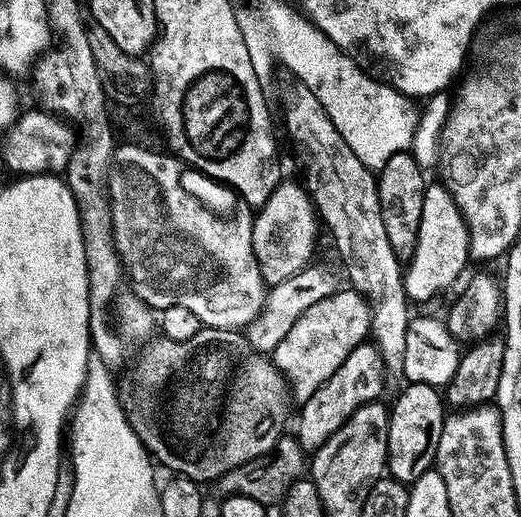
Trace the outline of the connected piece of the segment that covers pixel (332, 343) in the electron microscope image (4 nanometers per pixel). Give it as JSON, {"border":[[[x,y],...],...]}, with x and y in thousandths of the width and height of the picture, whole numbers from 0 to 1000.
{"border":[[[641,567],[585,602],[585,609],[555,632],[555,648],[532,663],[524,696],[551,731],[568,778],[589,776],[593,764],[601,764],[601,756],[608,756],[608,749],[616,749],[616,741],[624,741],[624,733],[662,702],[670,679],[699,665],[706,648],[697,636],[689,636],[689,644],[674,644],[674,636],[666,636],[666,613],[674,613],[674,605],[666,605],[666,574],[649,574]]]}

